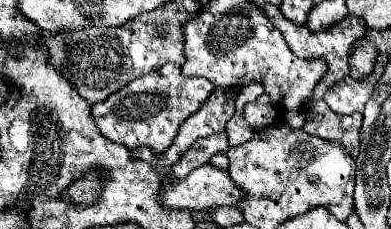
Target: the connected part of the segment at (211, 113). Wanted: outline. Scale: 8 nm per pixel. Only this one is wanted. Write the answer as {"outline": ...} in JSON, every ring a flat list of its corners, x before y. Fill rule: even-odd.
{"outline":[[217,89,197,111,197,115,191,115,179,129,179,135,173,139,171,147,163,151,161,155,155,155,149,147,137,147,131,151,133,159,143,159,151,167,171,167,183,151,187,151,197,139,209,137,213,133,219,133,225,129,227,121,235,113,233,95,229,89]]}

